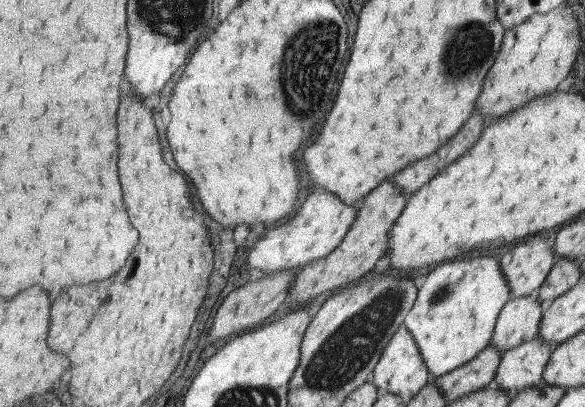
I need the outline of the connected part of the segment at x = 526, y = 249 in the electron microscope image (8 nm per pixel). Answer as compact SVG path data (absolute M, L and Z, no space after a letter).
M530 236L523 244L513 247L501 258L504 272L511 289L512 298L536 295L557 263L553 238Z

